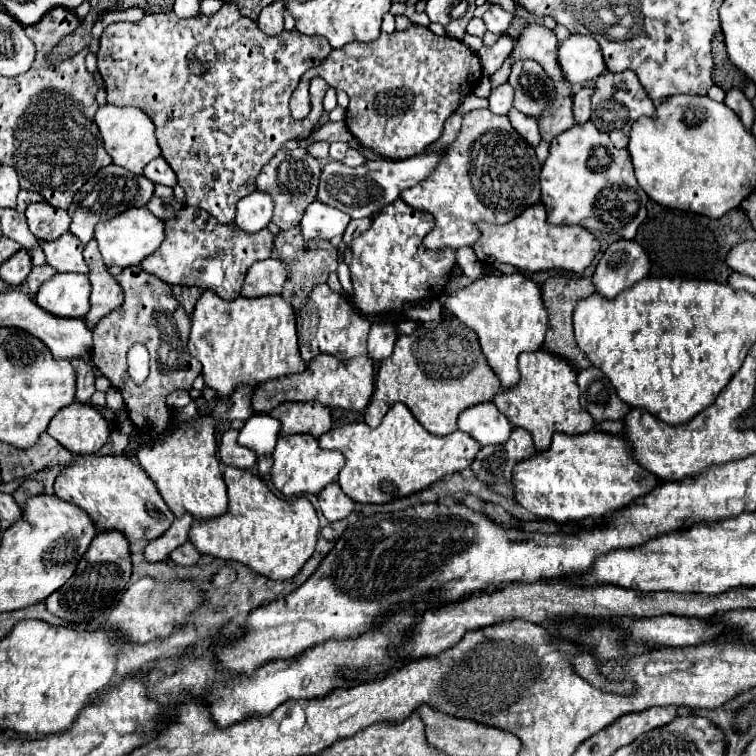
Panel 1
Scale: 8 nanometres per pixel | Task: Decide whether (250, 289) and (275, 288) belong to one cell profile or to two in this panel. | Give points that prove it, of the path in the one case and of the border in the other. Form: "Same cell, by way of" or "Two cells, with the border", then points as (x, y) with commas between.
Same cell, by way of (262, 288)

